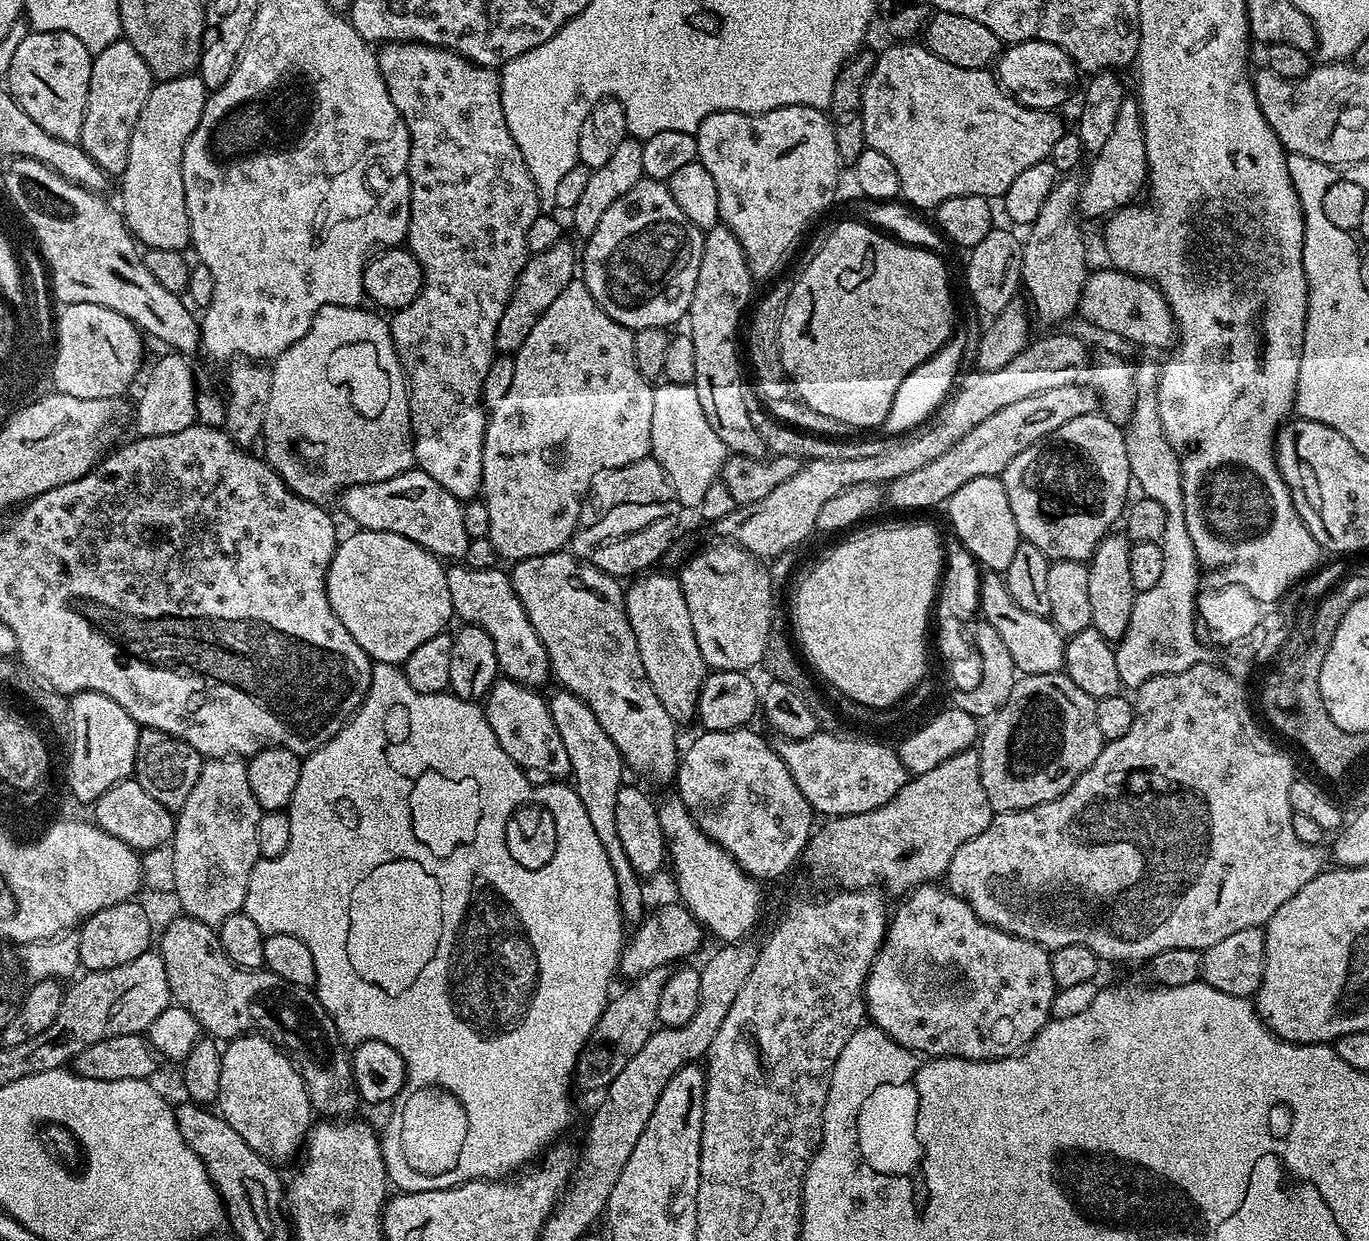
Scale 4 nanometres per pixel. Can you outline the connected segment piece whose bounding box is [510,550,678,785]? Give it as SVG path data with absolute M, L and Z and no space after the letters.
M568 550L526 558L513 568L516 569L511 569L510 575L516 597L522 602L542 646L546 646L551 675L560 683L557 685L563 691L582 698L582 702L594 710L594 718L598 718L602 730L610 734L614 746L618 746L620 757L631 771L633 768L638 775L656 784L671 785L678 771L678 724L670 718L670 714L666 714L662 702L658 702L658 694L654 694L654 686L650 686L650 678L646 678L646 670L638 654L638 642L624 605L626 592L621 581L599 572L593 564L584 563Z

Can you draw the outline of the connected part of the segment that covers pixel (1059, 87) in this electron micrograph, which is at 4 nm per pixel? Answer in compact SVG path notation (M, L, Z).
M1022 40L1005 47L995 65L998 83L1009 96L1027 108L1059 109L1059 104L1072 92L1078 69L1058 46L1041 40Z

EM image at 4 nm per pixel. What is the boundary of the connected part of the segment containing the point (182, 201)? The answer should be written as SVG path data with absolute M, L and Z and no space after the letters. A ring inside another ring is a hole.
M198 74L161 80L153 83L150 98L146 98L146 106L142 106L142 114L138 114L134 134L130 134L130 158L126 158L126 170L123 176L119 177L118 184L120 200L124 203L124 208L122 207L124 222L128 225L128 231L145 249L157 248L179 252L189 247L186 190L182 186L182 150L202 118L208 94L209 89L205 88Z

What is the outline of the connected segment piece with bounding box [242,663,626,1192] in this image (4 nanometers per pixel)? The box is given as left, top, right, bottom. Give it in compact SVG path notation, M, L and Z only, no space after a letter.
M373 663L368 692L364 695L364 700L360 703L359 708L353 712L351 720L344 725L344 729L338 735L330 738L330 742L323 744L318 751L312 752L301 763L298 786L294 786L294 798L288 803L286 809L290 822L286 850L273 860L263 858L257 860L254 870L250 874L248 893L244 899L242 911L250 918L254 918L254 923L267 935L290 934L294 938L306 942L310 954L314 954L315 994L336 1024L337 1032L341 1034L360 1032L358 1034L360 1040L381 1040L386 1042L386 1046L394 1046L394 1050L398 1050L398 1054L402 1054L408 1076L404 1079L404 1088L398 1097L398 1105L400 1104L400 1148L390 1148L390 1146L384 1148L384 1162L388 1169L389 1181L395 1187L397 1184L397 1189L400 1192L442 1190L443 1188L455 1188L456 1185L465 1184L468 1180L499 1180L507 1177L509 1174L523 1169L527 1165L524 1164L527 1160L534 1159L536 1155L539 1157L553 1143L551 1140L567 1126L568 1119L572 1116L572 1104L568 1101L568 1087L573 1087L576 1062L580 1059L584 1047L590 1043L598 1018L602 1018L604 1008L610 999L608 987L612 984L612 975L614 977L617 975L620 953L623 952L626 943L626 931L624 932L626 921L620 914L618 886L614 878L614 870L610 866L610 858L606 858L606 850L602 850L602 842L598 842L598 834L594 834L594 826L590 826L590 817L586 815L586 806L582 806L582 798L578 798L575 794L568 795L569 797L561 797L560 794L551 795L551 813L557 816L557 820L560 820L560 856L556 856L556 860L552 860L552 864L548 864L548 868L544 868L544 872L520 872L520 868L516 868L516 864L512 864L512 860L508 860L508 852L504 852L504 844L501 844L501 829L504 828L508 808L512 808L512 804L516 804L516 800L524 800L524 796L530 796L528 789L532 786L523 769L511 760L510 755L506 754L499 744L498 738L487 720L485 709L479 703L458 698L448 690L434 694L422 694L418 690L414 690L414 686L410 686L410 682L406 682L403 667L394 664Z

